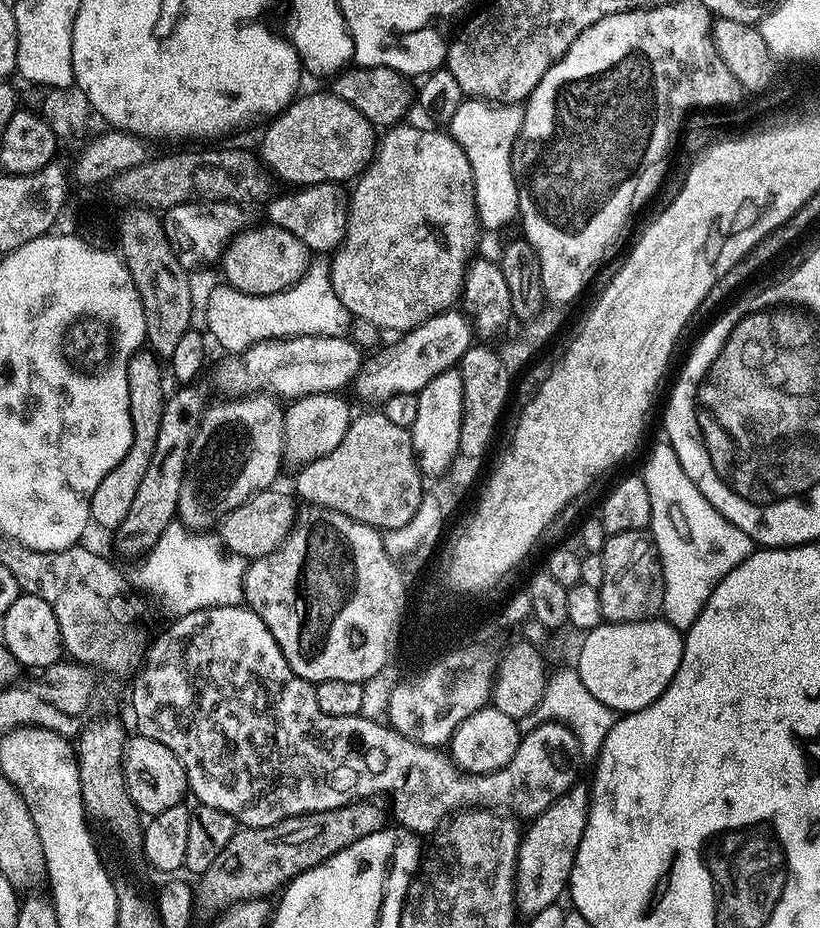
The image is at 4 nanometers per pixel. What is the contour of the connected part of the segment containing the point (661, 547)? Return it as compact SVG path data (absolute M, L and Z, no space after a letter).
M671 443L656 444L648 456L648 492L651 494L652 522L650 536L660 553L660 564L664 567L664 603L663 617L676 628L687 630L698 618L698 614L706 606L712 591L754 550L753 537L740 528L735 519L727 520L719 512L717 505L709 500L706 493L700 489L699 483L688 477L689 469L684 466Z

